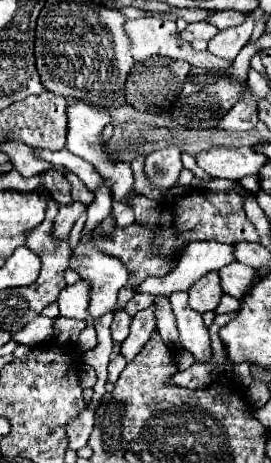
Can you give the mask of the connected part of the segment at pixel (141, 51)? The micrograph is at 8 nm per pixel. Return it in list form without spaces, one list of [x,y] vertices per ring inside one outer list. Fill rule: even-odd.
[[[145,16],[145,18],[139,18],[139,20],[127,20],[125,28],[127,28],[127,34],[131,38],[131,54],[133,54],[135,60],[145,60],[149,56],[159,54],[159,56],[167,56],[167,58],[175,58],[175,60],[185,60],[191,66],[215,68],[215,70],[225,70],[231,64],[231,62],[223,62],[221,58],[217,58],[209,52],[195,52],[189,42],[181,40],[173,20],[165,20],[161,16]]]

